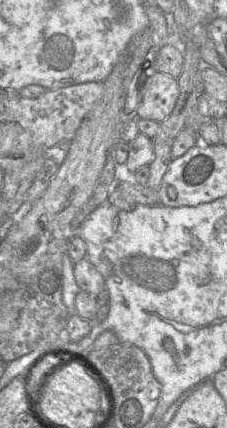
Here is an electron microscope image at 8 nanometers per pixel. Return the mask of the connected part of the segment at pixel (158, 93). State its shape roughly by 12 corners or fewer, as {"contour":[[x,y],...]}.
{"contour":[[150,78],[138,118],[164,121],[179,94],[178,78]]}

